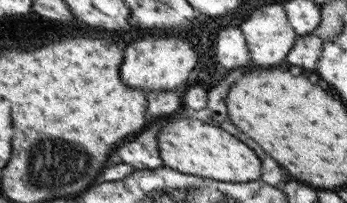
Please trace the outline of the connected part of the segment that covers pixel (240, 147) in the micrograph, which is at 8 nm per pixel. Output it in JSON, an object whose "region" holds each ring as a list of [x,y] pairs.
{"region":[[[176,117],[166,121],[158,135],[158,153],[160,159],[166,167],[188,173],[188,175],[198,175],[198,177],[208,177],[216,181],[232,181],[232,183],[246,183],[254,181],[260,177],[260,161],[248,149],[244,143],[228,135],[226,131],[206,125],[198,119],[188,119],[188,117]]]}

